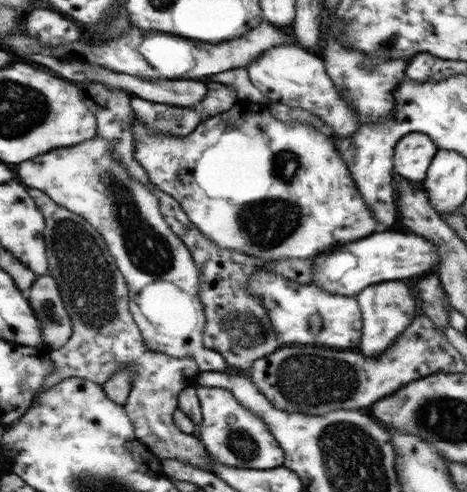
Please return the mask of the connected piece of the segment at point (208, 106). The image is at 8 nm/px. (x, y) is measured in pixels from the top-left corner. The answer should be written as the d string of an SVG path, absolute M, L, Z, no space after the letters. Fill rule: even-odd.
M205 82L207 94L203 100L192 106L193 110L200 112L200 120L208 119L210 116L226 112L231 106L238 104L239 94L236 86L227 86L214 82Z

